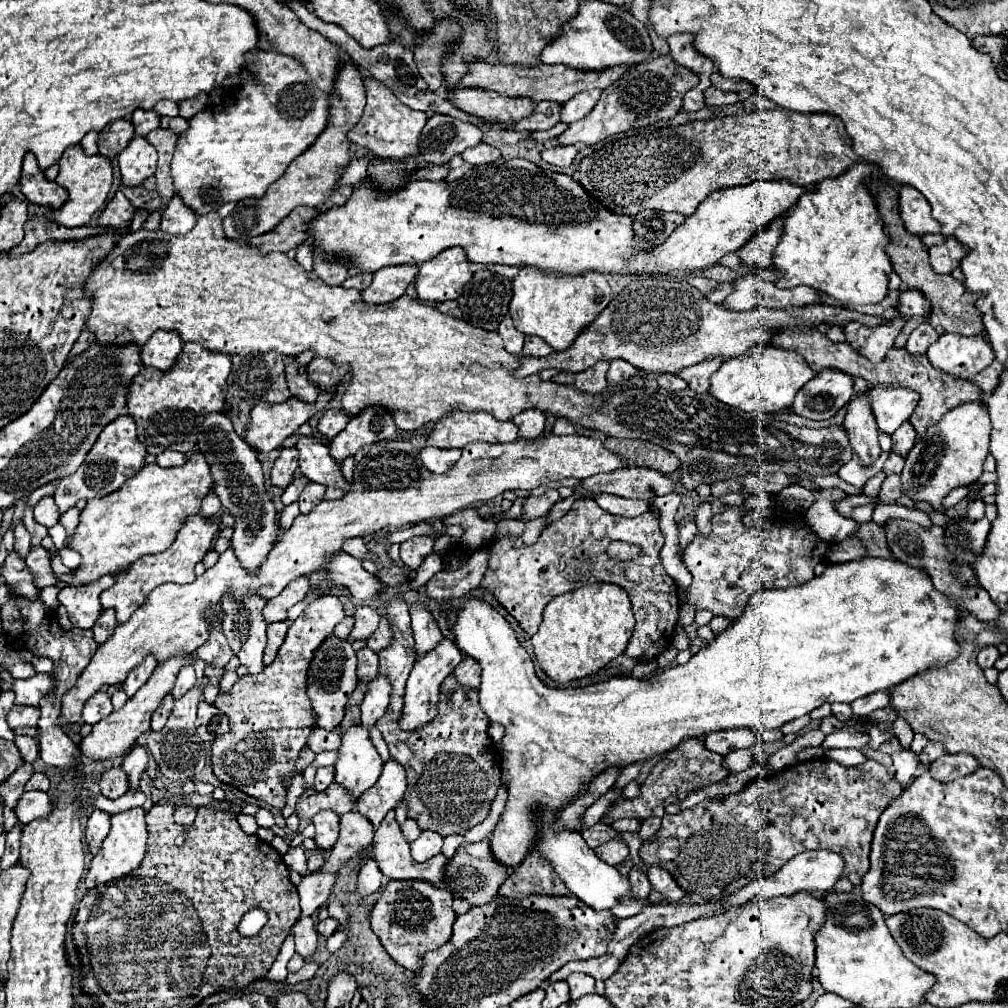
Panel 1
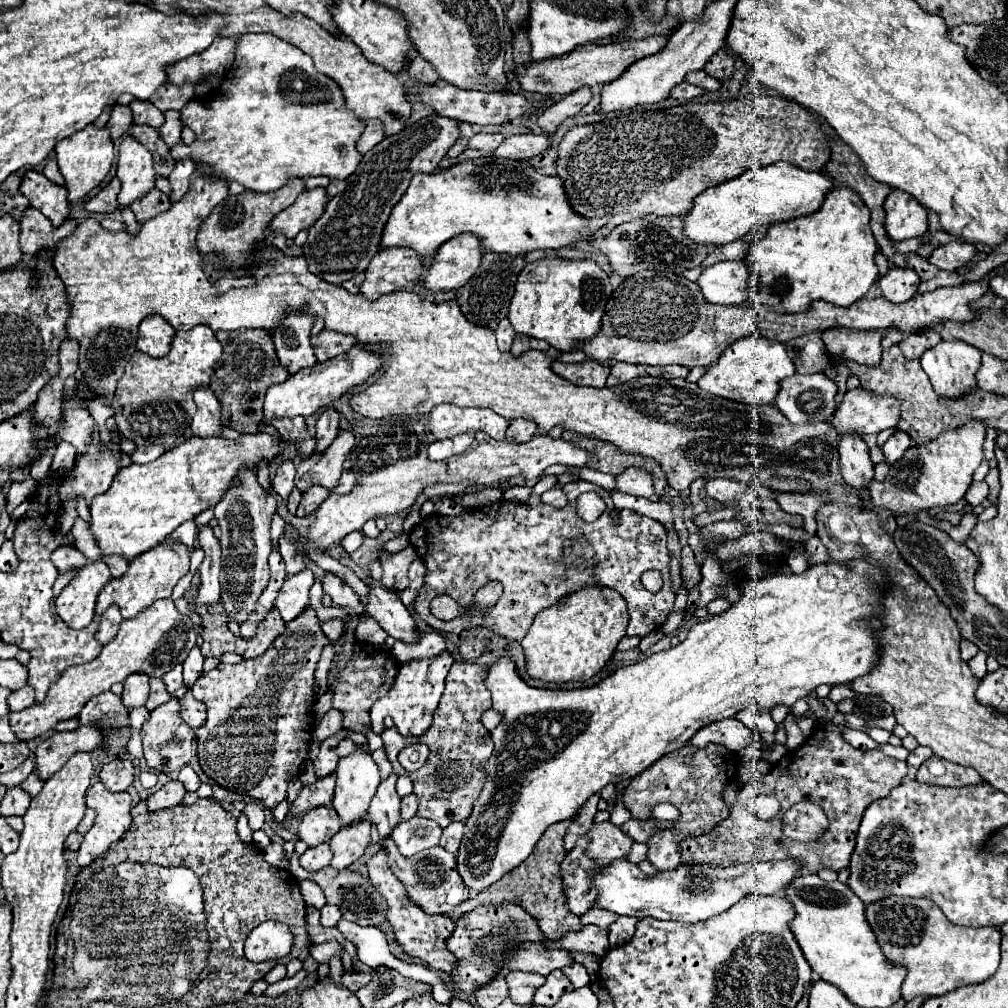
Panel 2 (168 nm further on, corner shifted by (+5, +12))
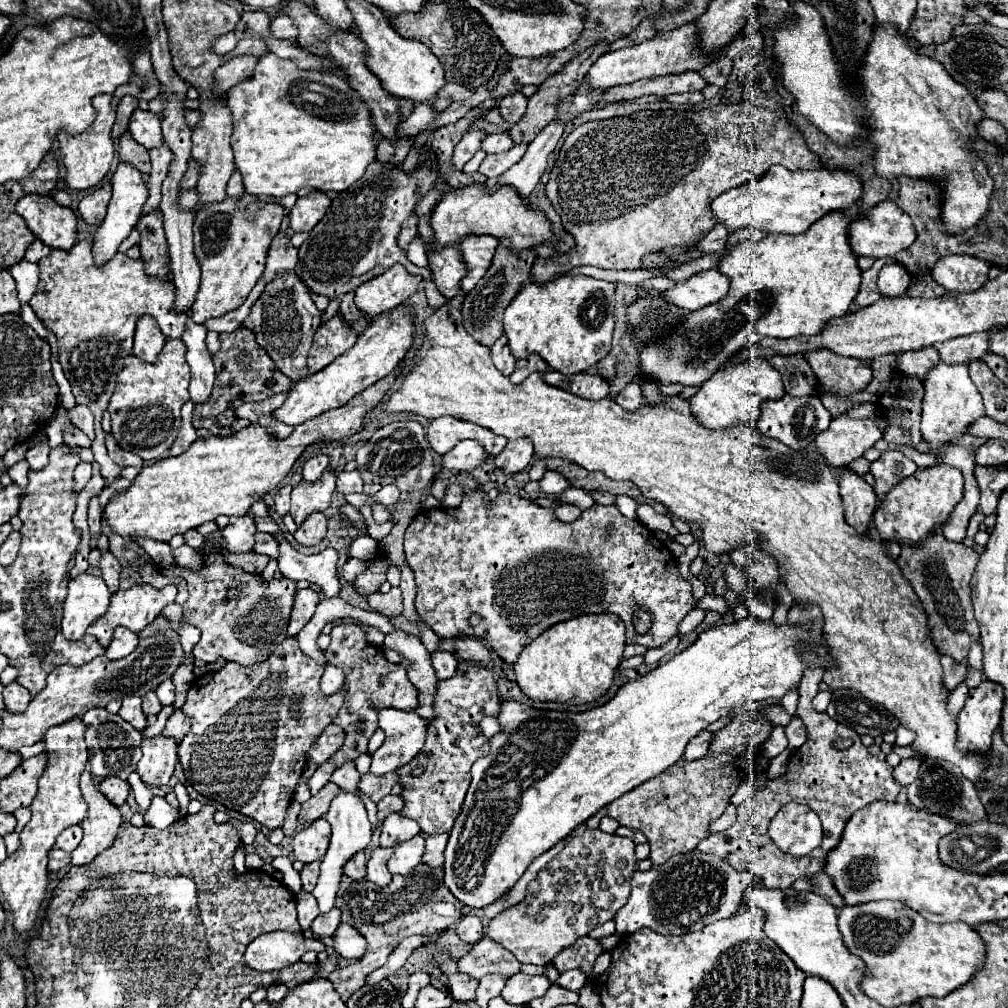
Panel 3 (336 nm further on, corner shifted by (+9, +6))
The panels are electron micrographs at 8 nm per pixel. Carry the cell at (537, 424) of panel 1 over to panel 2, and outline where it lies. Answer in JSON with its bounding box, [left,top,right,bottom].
[506,418,538,442]

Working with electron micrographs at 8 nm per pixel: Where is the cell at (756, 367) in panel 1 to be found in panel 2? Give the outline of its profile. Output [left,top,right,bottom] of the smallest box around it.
[696,336,794,406]

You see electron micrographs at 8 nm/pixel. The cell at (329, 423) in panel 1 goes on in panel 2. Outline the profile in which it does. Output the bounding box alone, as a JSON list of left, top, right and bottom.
[316,408,340,452]

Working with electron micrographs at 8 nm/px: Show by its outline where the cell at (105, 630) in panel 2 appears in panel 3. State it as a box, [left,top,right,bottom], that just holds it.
[106,628,138,660]

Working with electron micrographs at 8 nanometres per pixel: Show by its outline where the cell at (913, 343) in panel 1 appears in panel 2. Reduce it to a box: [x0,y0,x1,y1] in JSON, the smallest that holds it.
[898,330,940,358]

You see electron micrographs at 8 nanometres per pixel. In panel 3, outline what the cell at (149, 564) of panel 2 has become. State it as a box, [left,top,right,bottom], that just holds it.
[88,584,178,648]

